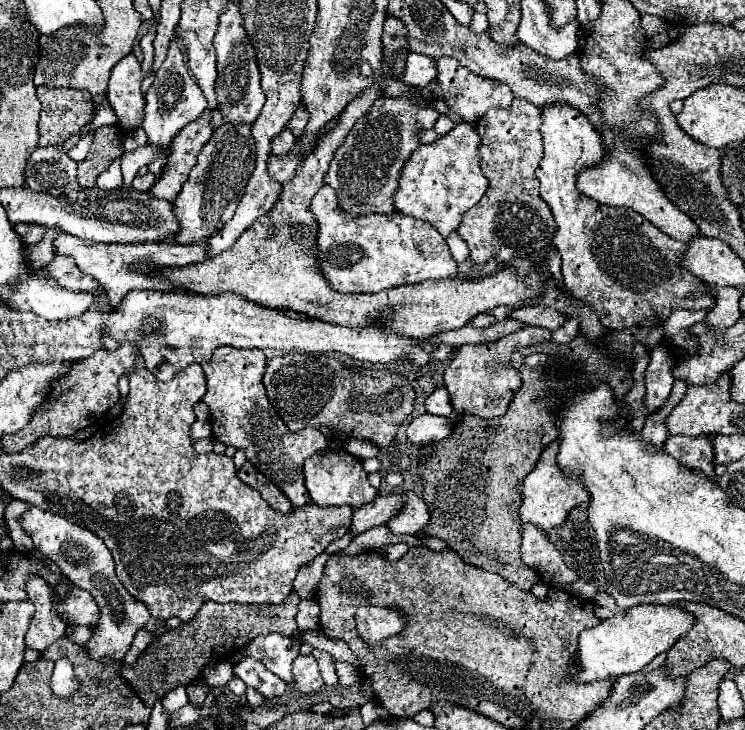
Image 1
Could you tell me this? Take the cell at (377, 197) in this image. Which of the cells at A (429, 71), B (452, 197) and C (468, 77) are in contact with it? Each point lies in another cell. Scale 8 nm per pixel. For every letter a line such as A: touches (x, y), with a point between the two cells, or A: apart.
A: touches (428, 82)
B: touches (399, 177)
C: touches (438, 86)

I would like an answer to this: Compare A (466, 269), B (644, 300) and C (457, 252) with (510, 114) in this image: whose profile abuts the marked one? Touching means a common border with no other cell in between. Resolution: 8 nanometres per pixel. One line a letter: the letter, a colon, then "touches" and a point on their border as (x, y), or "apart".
A: touches (485, 263)
B: touches (539, 181)
C: touches (465, 243)

